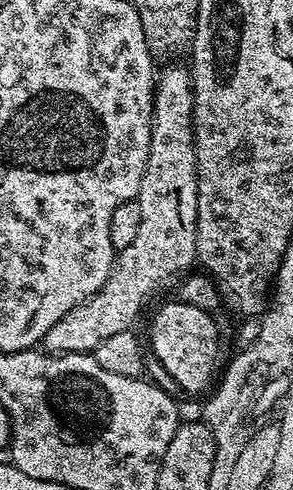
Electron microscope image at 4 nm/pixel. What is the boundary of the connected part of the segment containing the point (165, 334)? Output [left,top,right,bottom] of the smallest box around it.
[150,302,218,392]

